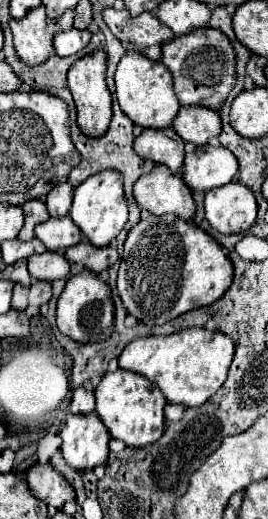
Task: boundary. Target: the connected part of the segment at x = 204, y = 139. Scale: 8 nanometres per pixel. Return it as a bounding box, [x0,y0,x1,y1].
[173,106,221,146]

